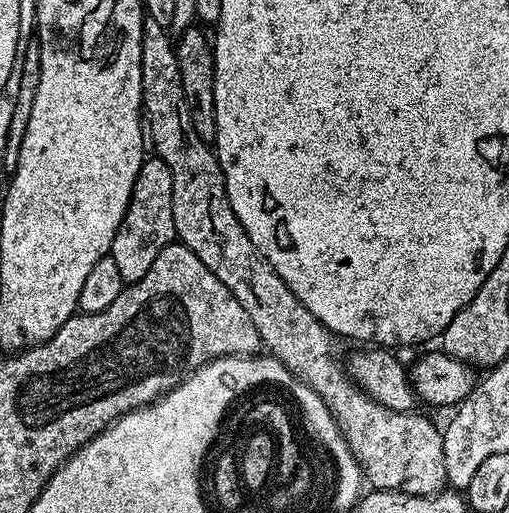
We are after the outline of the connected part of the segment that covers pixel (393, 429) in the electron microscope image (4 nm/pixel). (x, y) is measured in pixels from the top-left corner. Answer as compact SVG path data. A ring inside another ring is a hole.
M149 18L142 21L142 37L140 38L140 82L142 83L142 111L145 123L148 125L148 140L154 143L153 155L158 156L166 163L168 170L172 170L172 218L177 239L248 310L248 318L252 318L252 326L256 326L256 334L260 334L262 348L269 355L276 357L281 364L289 370L295 381L309 386L328 406L328 410L334 415L334 421L338 423L338 429L342 431L342 437L350 452L358 459L358 465L362 467L362 475L365 483L374 490L388 492L407 492L413 496L434 496L437 492L447 487L446 471L444 470L444 442L442 441L443 429L437 428L426 416L421 416L418 410L412 412L397 412L388 410L388 406L380 406L369 396L363 388L358 387L350 378L343 361L338 361L334 353L336 337L330 329L322 323L292 294L292 290L276 274L276 270L256 250L252 238L244 230L240 218L232 210L226 193L226 183L222 167L218 161L218 153L207 141L196 134L192 126L192 118L188 114L188 102L184 102L184 86L180 82L180 66L176 66L176 54L174 53L175 41L171 33L160 26L160 22L152 22Z

